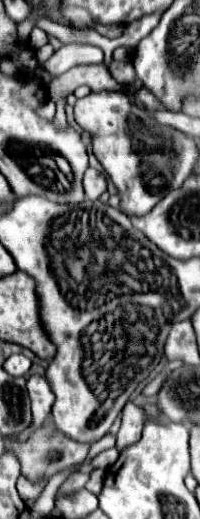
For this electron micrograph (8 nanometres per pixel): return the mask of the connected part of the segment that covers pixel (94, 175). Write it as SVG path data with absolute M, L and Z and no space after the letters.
M89 167L89 169L85 171L85 177L83 177L83 187L85 187L87 199L95 201L95 199L99 199L99 195L101 195L103 191L107 191L107 179L105 179L105 175L103 175L101 171Z

